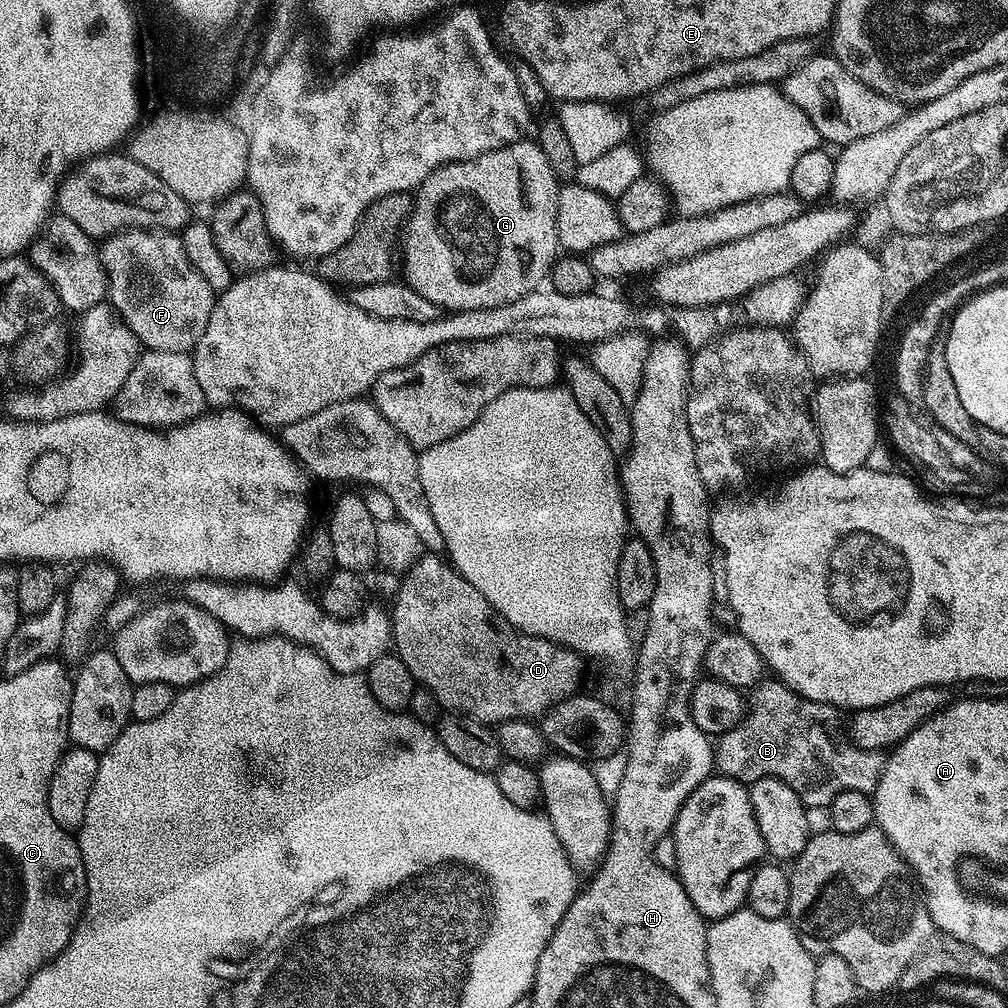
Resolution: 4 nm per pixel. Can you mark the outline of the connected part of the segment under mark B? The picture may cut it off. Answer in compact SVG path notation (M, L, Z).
M775 678L761 679L751 689L746 700L744 717L729 732L725 732L714 744L714 764L723 775L750 786L767 776L786 782L798 794L804 807L809 810L827 809L828 803L842 790L876 791L880 775L884 769L885 757L880 752L862 750L848 739L845 725L840 724L841 713L832 704L819 704L810 698L800 696L794 690Z

